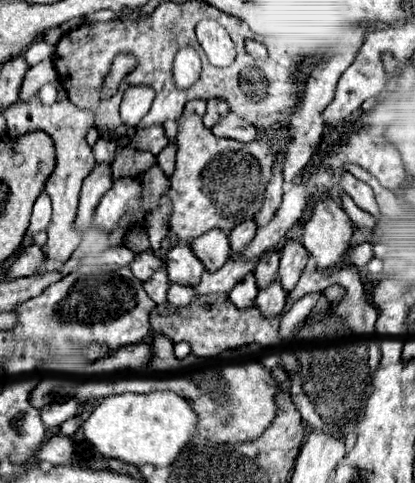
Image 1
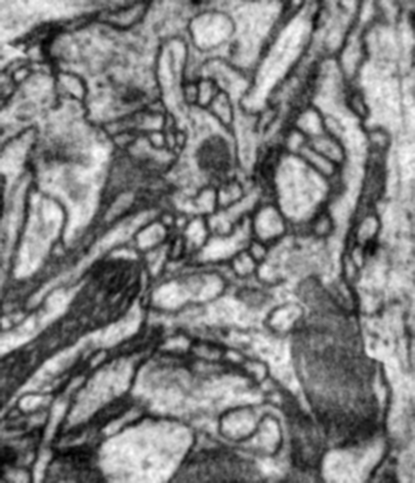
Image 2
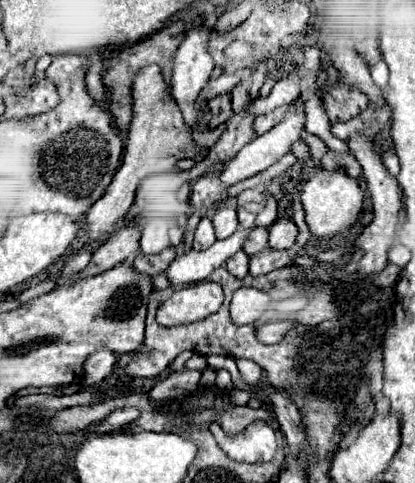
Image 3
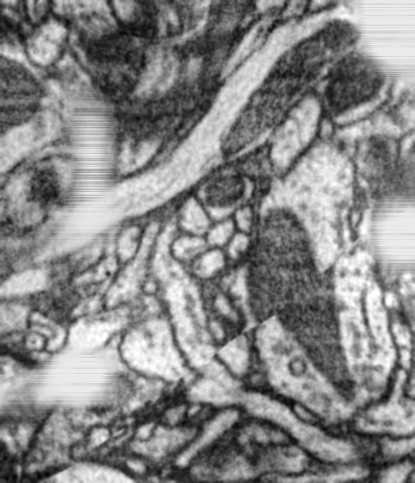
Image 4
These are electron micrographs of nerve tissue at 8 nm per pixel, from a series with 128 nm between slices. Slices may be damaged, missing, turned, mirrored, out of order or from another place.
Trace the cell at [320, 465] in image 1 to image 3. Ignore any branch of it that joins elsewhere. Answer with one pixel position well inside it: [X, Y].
[376, 445]

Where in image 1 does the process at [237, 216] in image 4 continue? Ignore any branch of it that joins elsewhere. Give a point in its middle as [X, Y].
[294, 257]

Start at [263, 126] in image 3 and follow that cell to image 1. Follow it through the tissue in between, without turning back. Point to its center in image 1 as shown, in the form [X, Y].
[234, 127]

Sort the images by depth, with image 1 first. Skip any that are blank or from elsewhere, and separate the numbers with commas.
1, 2, 3, 4

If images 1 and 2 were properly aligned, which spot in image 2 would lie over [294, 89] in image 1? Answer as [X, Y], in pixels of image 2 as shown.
[278, 62]

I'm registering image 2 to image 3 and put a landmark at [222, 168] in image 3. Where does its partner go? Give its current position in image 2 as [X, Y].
[200, 144]

